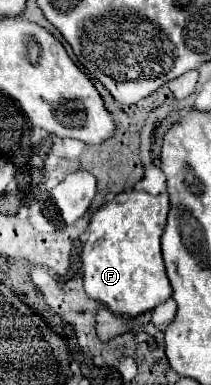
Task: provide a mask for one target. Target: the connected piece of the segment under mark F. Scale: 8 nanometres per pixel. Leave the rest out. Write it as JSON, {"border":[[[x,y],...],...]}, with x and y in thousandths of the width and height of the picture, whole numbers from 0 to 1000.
{"border":[[[621,494],[555,504],[441,556],[422,618],[384,655],[403,758],[422,774],[488,784],[526,816],[649,826],[810,774],[810,738],[763,670],[763,608],[791,582],[791,551],[791,504],[725,509]]]}

